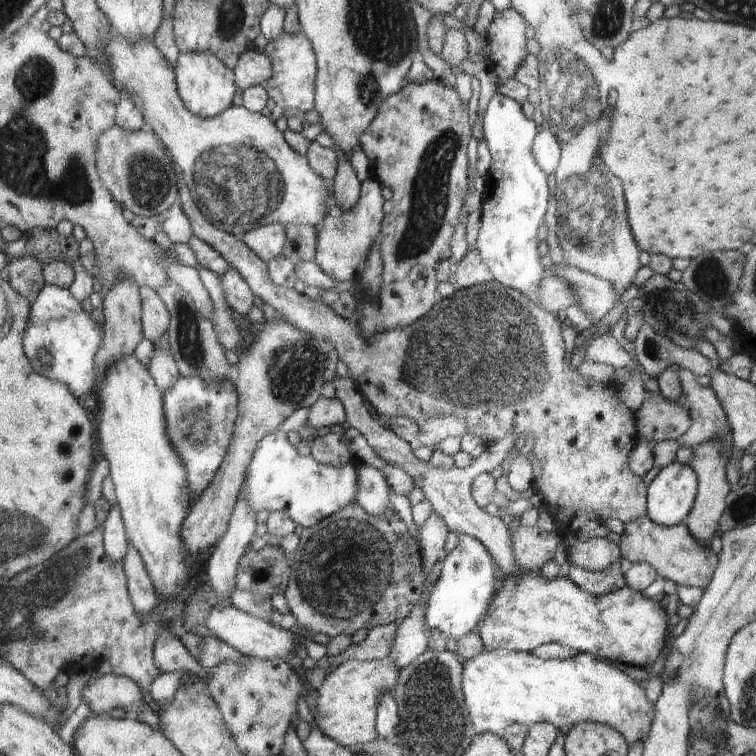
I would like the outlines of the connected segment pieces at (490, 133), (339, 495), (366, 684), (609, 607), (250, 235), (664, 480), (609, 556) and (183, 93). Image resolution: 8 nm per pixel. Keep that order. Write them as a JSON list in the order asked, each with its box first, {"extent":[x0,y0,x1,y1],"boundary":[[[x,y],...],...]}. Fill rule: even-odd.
[{"extent":[477,92,550,299],"boundary":[[[496,92],[481,118],[483,139],[491,154],[491,165],[485,178],[480,210],[481,225],[477,236],[481,260],[502,286],[514,286],[530,299],[540,294],[544,268],[536,252],[536,232],[549,207],[550,179],[542,172],[533,155],[538,128],[526,118],[518,101]]]},{"extent":[245,430,359,529],"boundary":[[[282,430],[270,433],[258,443],[253,460],[245,471],[245,482],[249,507],[256,514],[264,508],[269,514],[282,510],[304,529],[356,502],[359,486],[350,463],[331,466],[318,462],[311,454],[300,455]]]},{"extent":[313,660,400,747],"boundary":[[[347,660],[326,675],[324,682],[316,689],[313,698],[316,726],[338,744],[349,747],[356,743],[369,743],[378,738],[376,720],[380,698],[392,690],[400,672],[393,660],[357,661]]]},{"extent":[476,570,668,669],"boundary":[[[524,570],[520,572],[520,580],[516,575],[505,576],[502,586],[499,586],[498,592],[494,593],[494,600],[490,603],[489,610],[485,612],[476,628],[486,650],[499,648],[531,652],[543,644],[558,643],[570,647],[574,652],[589,653],[605,661],[614,660],[627,665],[642,666],[645,669],[650,667],[650,662],[658,658],[668,630],[666,614],[659,600],[644,598],[628,586],[620,586],[608,594],[596,596],[581,589],[568,576],[546,580],[536,572]]]},{"extent":[240,223,286,262],"boundary":[[[272,223],[254,227],[253,231],[249,231],[240,238],[252,252],[268,262],[275,256],[281,255],[286,235],[284,225]]]},{"extent":[645,461,699,525],"boundary":[[[674,461],[665,466],[648,487],[645,514],[656,524],[677,525],[693,510],[699,486],[692,466]]]},{"extent":[564,534,621,572],"boundary":[[[566,534],[564,543],[572,545],[567,552],[570,564],[592,572],[615,568],[621,560],[620,546],[610,537],[593,537],[581,542]]]},{"extent":[175,51,236,117],"boundary":[[[208,51],[180,52],[175,62],[177,92],[185,105],[198,116],[211,117],[230,108],[236,86],[232,70],[219,57]]]}]

